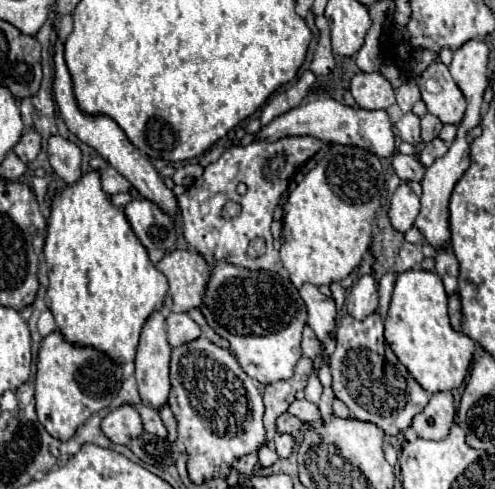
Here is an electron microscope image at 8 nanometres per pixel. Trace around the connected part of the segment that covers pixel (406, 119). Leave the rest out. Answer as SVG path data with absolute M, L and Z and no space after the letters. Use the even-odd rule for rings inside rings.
M406 113L398 123L396 123L396 129L402 137L402 141L410 143L412 147L418 147L422 145L422 137L420 137L420 119L414 115L414 113Z

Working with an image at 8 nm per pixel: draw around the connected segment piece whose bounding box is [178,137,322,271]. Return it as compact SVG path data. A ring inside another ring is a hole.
M286 137L274 143L270 141L256 141L246 147L230 147L216 163L210 163L202 177L196 179L186 193L178 197L182 217L184 217L184 237L192 249L196 249L206 259L214 259L218 263L240 265L246 269L266 269L266 271L280 271L280 255L272 247L272 231L270 223L274 217L274 209L280 203L282 193L288 189L296 171L316 155L322 147L322 141L314 137ZM238 183L246 183L248 193L238 195ZM226 201L238 201L242 205L242 213L226 221L222 217L222 207ZM254 237L264 237L268 253L262 257L248 257L248 243Z

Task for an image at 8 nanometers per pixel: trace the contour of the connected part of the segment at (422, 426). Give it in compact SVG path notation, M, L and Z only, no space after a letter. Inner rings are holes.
M442 391L442 393L434 393L430 397L430 403L424 407L424 411L420 411L414 421L412 427L414 431L422 437L422 439L444 439L454 423L454 401L452 401L452 393L450 391Z

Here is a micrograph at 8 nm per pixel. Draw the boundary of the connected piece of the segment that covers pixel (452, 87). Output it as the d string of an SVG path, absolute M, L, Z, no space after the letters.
M440 61L432 63L422 73L420 91L428 111L436 115L444 125L458 125L462 121L466 113L466 99L446 65Z

